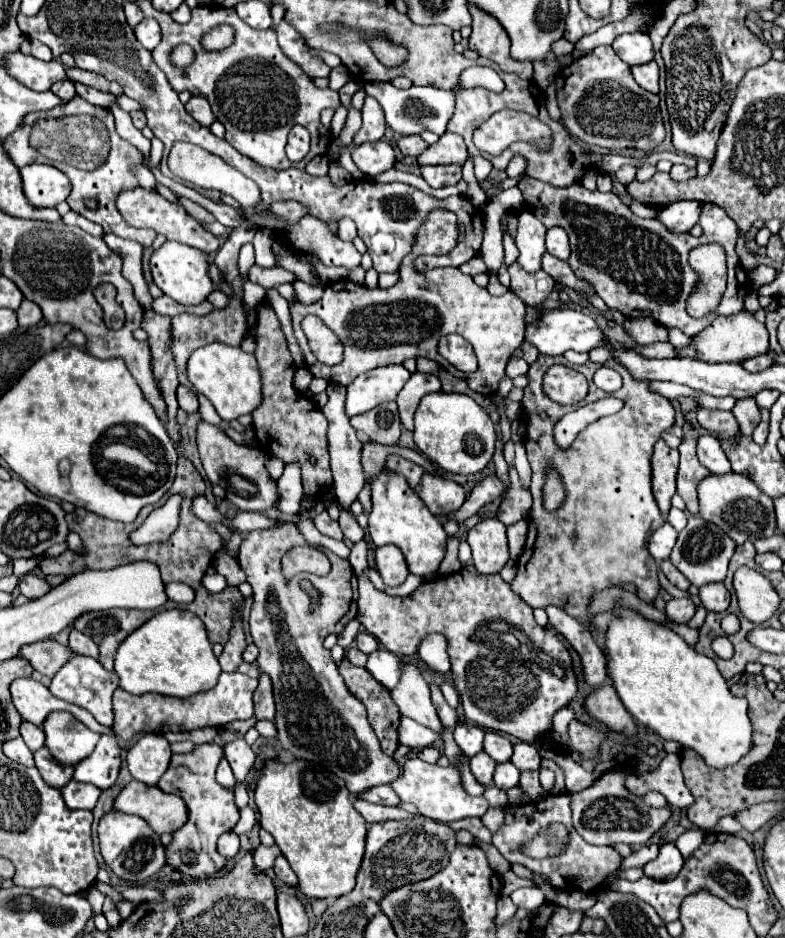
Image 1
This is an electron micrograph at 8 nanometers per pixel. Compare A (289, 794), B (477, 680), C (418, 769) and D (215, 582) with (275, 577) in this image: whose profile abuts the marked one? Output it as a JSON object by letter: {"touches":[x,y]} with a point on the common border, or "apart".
{"A":{"touches":[330,771]},"B":{"touches":[357,605]},"C":{"touches":[397,777]},"D":"apart"}

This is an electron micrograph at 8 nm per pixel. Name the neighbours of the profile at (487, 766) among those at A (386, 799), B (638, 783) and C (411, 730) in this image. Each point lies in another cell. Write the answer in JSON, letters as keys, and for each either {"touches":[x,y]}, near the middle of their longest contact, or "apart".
{"A":"apart","B":"apart","C":"apart"}

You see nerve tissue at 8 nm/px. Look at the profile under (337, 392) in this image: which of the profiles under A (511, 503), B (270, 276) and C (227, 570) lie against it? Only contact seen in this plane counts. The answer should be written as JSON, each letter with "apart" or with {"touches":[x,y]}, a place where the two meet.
{"A":"apart","B":"apart","C":"apart"}

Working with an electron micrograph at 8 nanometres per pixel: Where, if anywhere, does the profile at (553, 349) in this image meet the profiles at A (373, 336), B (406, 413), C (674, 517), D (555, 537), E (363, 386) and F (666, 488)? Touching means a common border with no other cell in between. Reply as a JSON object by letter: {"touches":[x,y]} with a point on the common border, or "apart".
{"A":{"touches":[524,332]},"B":"apart","C":"apart","D":{"touches":[551,355]},"E":"apart","F":"apart"}

